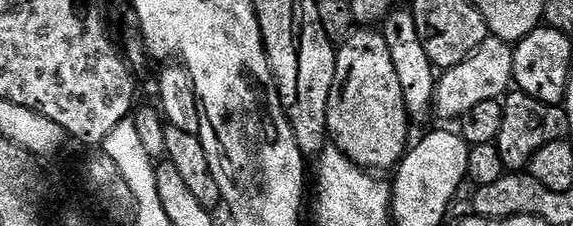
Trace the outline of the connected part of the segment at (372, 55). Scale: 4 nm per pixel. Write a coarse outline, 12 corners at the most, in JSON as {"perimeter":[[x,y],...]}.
{"perimeter":[[386,38],[337,47],[329,141],[393,171],[411,123]]}

